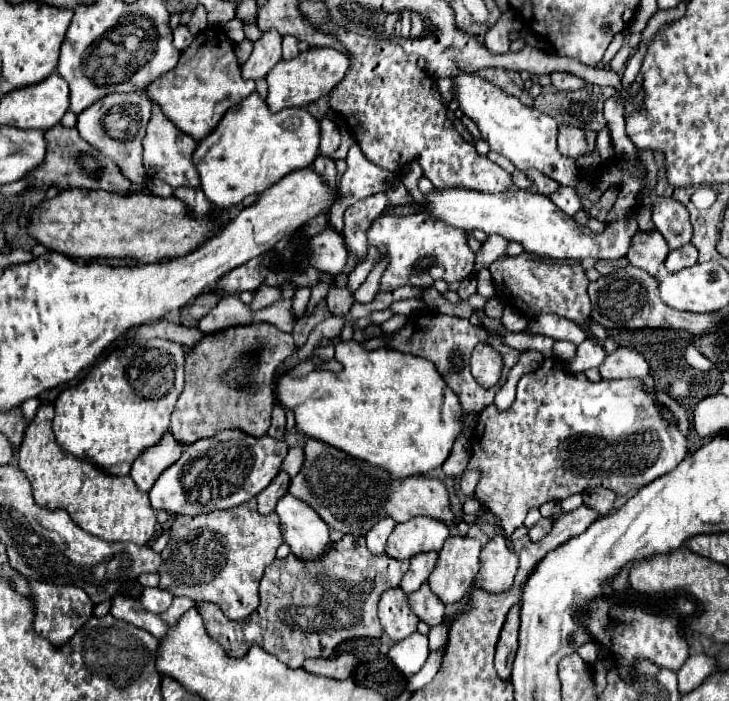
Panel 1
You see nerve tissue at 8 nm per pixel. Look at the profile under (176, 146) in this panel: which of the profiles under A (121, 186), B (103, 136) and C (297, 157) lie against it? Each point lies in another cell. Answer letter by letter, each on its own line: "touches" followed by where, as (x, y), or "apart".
A: apart
B: touches (142, 143)
C: touches (195, 166)

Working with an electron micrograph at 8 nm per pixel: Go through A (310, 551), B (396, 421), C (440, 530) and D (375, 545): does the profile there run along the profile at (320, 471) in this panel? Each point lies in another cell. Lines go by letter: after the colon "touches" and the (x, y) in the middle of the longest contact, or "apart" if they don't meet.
A: touches (311, 507)
B: touches (363, 459)
C: touches (424, 515)
D: touches (378, 521)

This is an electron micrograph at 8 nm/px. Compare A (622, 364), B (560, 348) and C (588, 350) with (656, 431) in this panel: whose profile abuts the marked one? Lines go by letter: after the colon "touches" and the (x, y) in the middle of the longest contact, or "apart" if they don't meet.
A: touches (622, 378)
B: touches (558, 359)
C: touches (572, 371)

